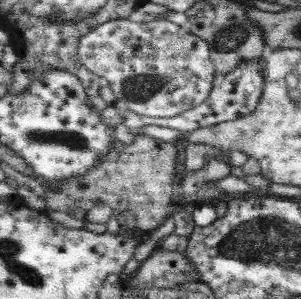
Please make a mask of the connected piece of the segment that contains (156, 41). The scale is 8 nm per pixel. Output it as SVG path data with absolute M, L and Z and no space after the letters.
M132 16L128 19L109 21L99 25L79 41L77 57L83 67L108 81L117 97L117 104L124 109L149 117L173 117L201 105L214 88L214 67L210 44L202 38L184 31L179 23L171 23L166 17L155 17L149 23L141 22L143 17Z

